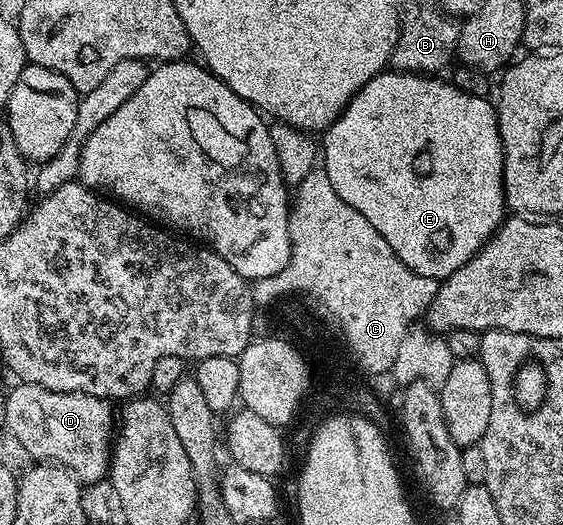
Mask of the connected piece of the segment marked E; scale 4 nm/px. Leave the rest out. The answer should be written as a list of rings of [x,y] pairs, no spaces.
[[[384,71],[378,77],[364,87],[360,93],[352,97],[341,116],[331,124],[331,128],[326,130],[327,137],[327,165],[325,172],[329,183],[381,235],[385,235],[385,243],[393,247],[395,254],[404,262],[407,268],[413,270],[422,277],[434,277],[436,279],[446,279],[455,272],[456,269],[466,265],[494,235],[496,229],[505,220],[505,198],[503,196],[503,140],[499,134],[499,118],[494,104],[490,105],[487,97],[474,97],[465,95],[454,83],[442,85],[439,79],[431,75],[420,75],[417,73],[400,73],[398,71]]]

